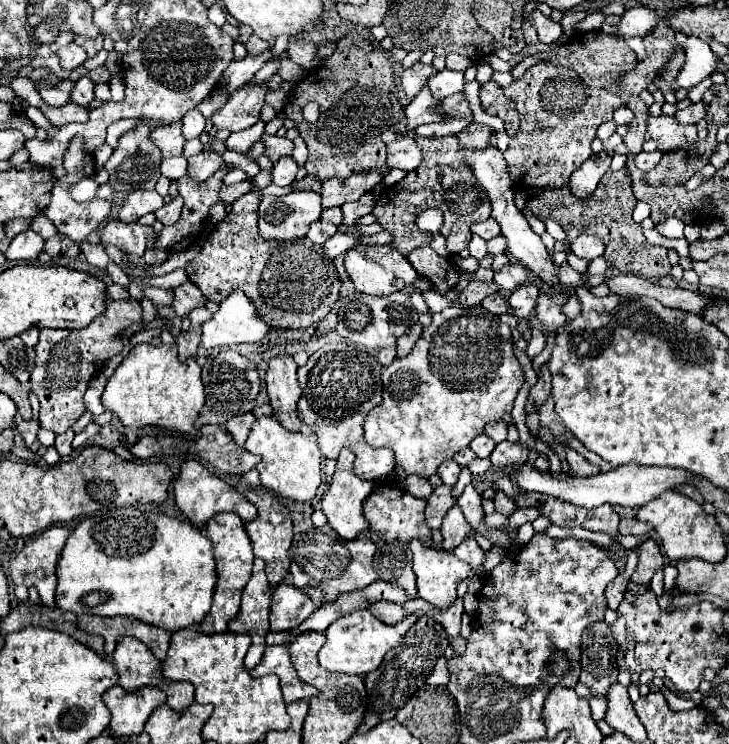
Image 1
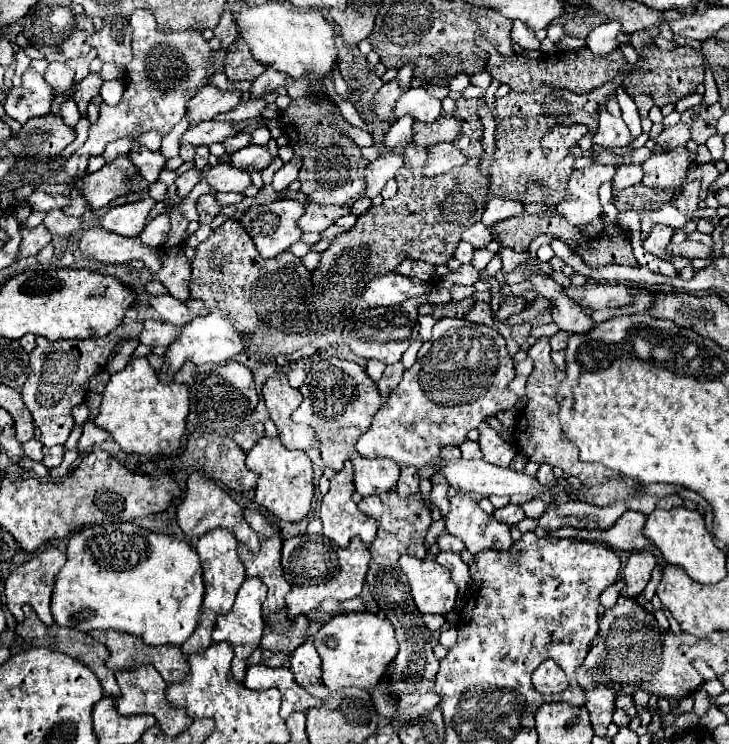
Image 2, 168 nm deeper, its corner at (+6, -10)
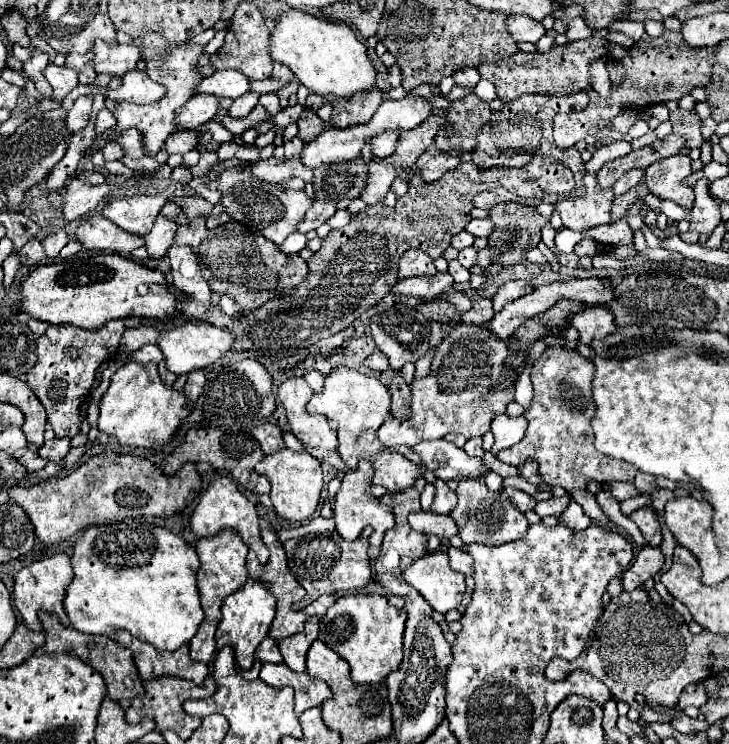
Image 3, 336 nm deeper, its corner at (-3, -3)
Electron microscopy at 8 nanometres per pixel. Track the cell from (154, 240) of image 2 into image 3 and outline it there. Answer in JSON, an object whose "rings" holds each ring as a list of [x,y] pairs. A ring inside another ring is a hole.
{"rings":[[[163,215],[157,217],[151,233],[145,237],[145,247],[151,259],[161,259],[167,255],[169,247],[173,245],[173,237],[175,237],[177,225],[169,219],[165,219]]]}

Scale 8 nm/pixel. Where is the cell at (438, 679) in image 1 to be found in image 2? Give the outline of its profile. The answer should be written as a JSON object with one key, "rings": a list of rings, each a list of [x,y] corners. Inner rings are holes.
{"rings":[[[390,490],[382,496],[366,496],[358,508],[378,520],[378,534],[374,538],[374,542],[370,544],[370,566],[368,566],[368,574],[366,574],[366,582],[370,586],[370,594],[376,600],[378,608],[382,608],[388,616],[388,620],[394,624],[396,628],[396,638],[400,644],[400,650],[392,662],[392,694],[400,696],[398,702],[398,714],[392,718],[392,722],[408,722],[408,720],[416,720],[422,714],[430,712],[438,702],[440,696],[434,692],[434,680],[438,674],[438,660],[432,652],[430,646],[430,630],[424,626],[422,622],[422,614],[418,612],[412,596],[410,596],[410,586],[408,580],[398,564],[398,558],[402,554],[412,554],[418,558],[426,556],[426,546],[424,546],[424,538],[426,538],[426,530],[432,522],[430,518],[430,510],[424,504],[422,494],[414,494],[408,498],[400,498],[396,494],[396,490]]]}

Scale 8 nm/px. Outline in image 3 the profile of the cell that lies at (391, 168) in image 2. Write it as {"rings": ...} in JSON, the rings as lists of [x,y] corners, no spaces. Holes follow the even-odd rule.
{"rings":[[[371,161],[361,199],[367,205],[375,205],[375,203],[383,201],[391,183],[395,181],[395,177],[397,177],[397,169],[389,161]]]}

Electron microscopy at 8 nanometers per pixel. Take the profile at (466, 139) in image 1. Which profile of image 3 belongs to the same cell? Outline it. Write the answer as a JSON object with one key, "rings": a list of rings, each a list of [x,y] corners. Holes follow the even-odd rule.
{"rings":[[[431,147],[413,165],[413,171],[417,171],[427,183],[431,183],[431,181],[437,181],[441,175],[445,175],[447,171],[455,169],[459,163],[461,163],[459,157],[441,155],[439,151],[435,151],[435,147]]]}

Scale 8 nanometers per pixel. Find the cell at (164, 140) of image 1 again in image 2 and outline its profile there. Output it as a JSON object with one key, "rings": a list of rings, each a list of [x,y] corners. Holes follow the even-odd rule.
{"rings":[[[134,144],[132,150],[130,150],[130,160],[132,164],[140,170],[140,174],[150,182],[154,184],[158,180],[158,174],[160,170],[164,168],[166,164],[166,156],[158,150],[158,152],[150,152],[148,148],[140,146],[140,144]]]}

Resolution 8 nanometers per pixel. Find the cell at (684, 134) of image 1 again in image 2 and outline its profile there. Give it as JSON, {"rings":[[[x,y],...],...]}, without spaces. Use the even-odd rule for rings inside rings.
{"rings":[[[678,146],[672,150],[654,150],[650,158],[642,164],[642,184],[658,188],[680,188],[686,182],[688,166],[690,152],[686,146]]]}

